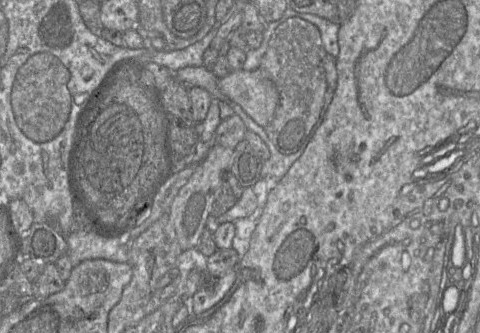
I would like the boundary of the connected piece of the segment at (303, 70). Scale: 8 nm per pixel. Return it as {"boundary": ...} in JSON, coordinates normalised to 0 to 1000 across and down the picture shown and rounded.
{"boundary":[[[610,51],[577,81],[544,177],[542,204],[581,279],[571,351],[550,390],[592,465],[621,453],[665,354],[681,267],[679,165],[665,87],[638,60]]]}

